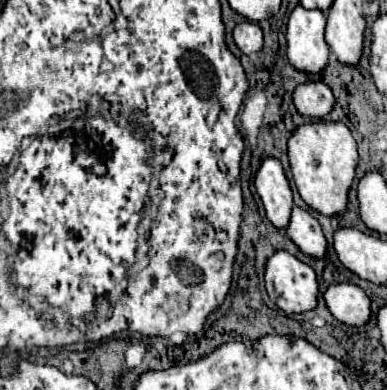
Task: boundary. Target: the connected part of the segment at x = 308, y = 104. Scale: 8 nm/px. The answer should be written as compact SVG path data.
M306 83L306 85L296 87L294 105L296 105L300 115L312 117L312 119L322 119L334 109L336 99L334 99L332 89L328 85L324 85L324 83Z

